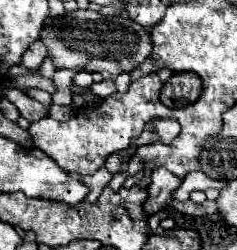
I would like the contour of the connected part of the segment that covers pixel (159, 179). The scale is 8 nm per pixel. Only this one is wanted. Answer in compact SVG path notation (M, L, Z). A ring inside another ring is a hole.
M157 168L151 174L151 184L149 184L149 198L145 204L147 214L155 214L159 210L163 210L165 206L169 206L171 202L171 194L181 186L181 180L177 176L173 176L171 172L167 172L165 168Z

